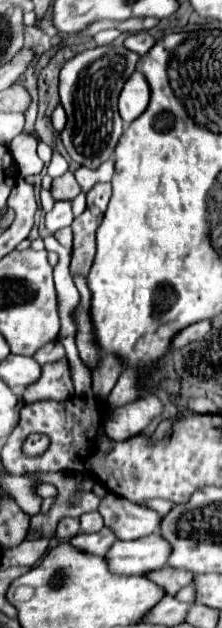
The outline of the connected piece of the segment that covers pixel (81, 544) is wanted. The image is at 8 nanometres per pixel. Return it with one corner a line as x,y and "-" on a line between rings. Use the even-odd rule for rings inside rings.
102,528
100,532
94,532
94,534
78,534
70,540
70,544
74,548
78,548
80,552
104,556
114,540
116,540
116,536
110,532
110,528

